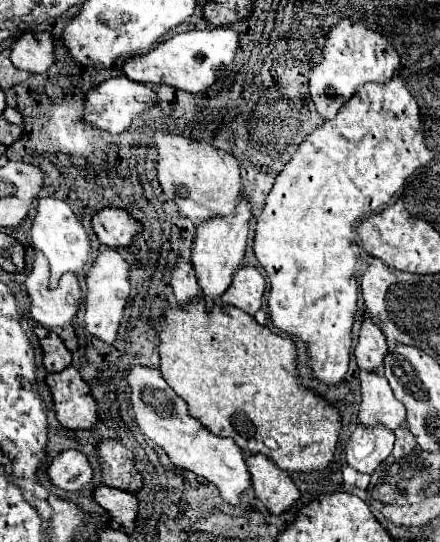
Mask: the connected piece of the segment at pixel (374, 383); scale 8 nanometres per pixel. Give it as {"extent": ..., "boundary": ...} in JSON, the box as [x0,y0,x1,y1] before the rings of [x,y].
{"extent":[357,369,405,431],"boundary":[[[359,369],[357,375],[361,389],[359,403],[359,421],[367,427],[387,425],[391,431],[405,425],[405,407],[399,399],[393,397],[393,391],[381,371]]]}

